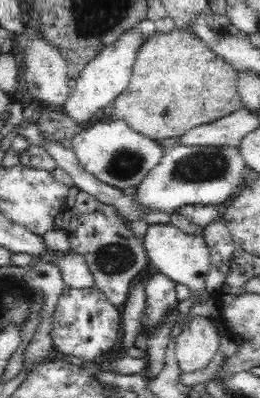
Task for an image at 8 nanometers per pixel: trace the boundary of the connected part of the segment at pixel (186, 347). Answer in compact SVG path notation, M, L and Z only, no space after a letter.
M198 317L181 328L182 332L176 338L175 352L181 374L205 369L219 354L219 334L211 321Z

